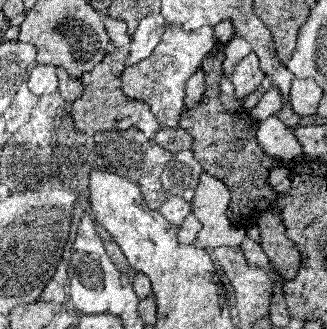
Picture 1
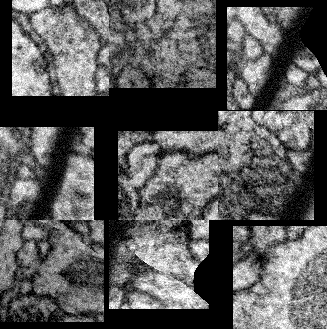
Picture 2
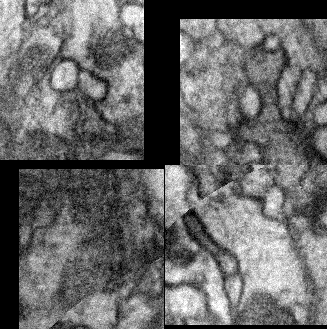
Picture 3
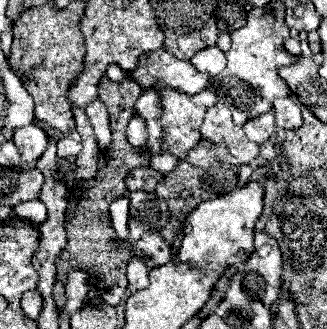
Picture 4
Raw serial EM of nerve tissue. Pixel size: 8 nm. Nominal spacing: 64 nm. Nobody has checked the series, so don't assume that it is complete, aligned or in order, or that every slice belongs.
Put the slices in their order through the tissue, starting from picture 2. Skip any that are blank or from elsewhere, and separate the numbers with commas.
2, 1, 3, 4

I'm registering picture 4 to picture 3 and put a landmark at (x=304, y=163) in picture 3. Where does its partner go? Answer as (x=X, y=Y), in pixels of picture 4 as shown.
(x=88, y=194)

